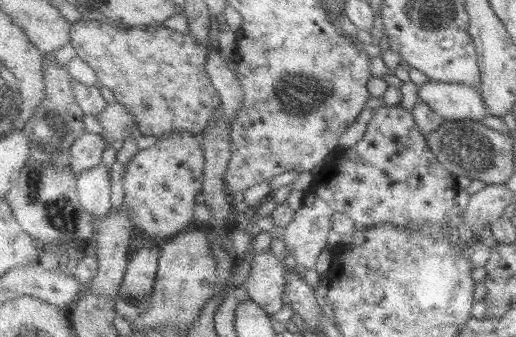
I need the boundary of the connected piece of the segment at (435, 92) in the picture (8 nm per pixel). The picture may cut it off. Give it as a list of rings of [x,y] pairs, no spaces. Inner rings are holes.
[[[429,81],[419,86],[419,99],[445,119],[485,119],[490,110],[481,89],[458,83]]]

